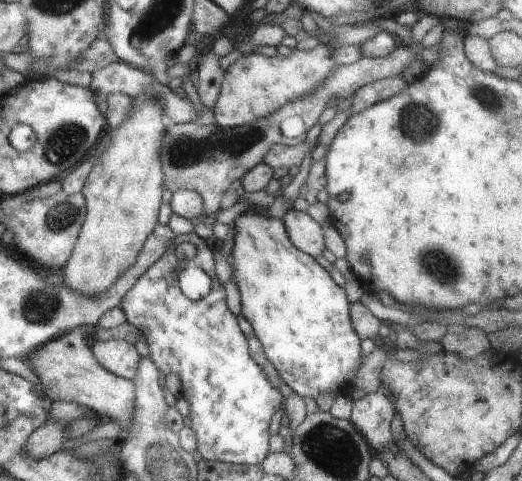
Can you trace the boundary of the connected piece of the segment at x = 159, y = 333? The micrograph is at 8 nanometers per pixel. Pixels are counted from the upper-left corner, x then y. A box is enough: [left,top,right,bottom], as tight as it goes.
[117,234,283,465]

